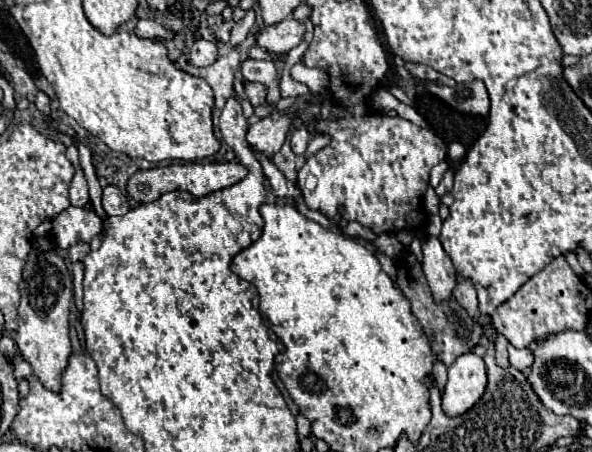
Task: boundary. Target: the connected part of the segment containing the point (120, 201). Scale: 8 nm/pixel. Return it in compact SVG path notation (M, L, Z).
M103 186L103 198L101 198L103 210L107 212L107 216L123 216L129 212L129 204L127 198L121 194L121 190L117 186Z

